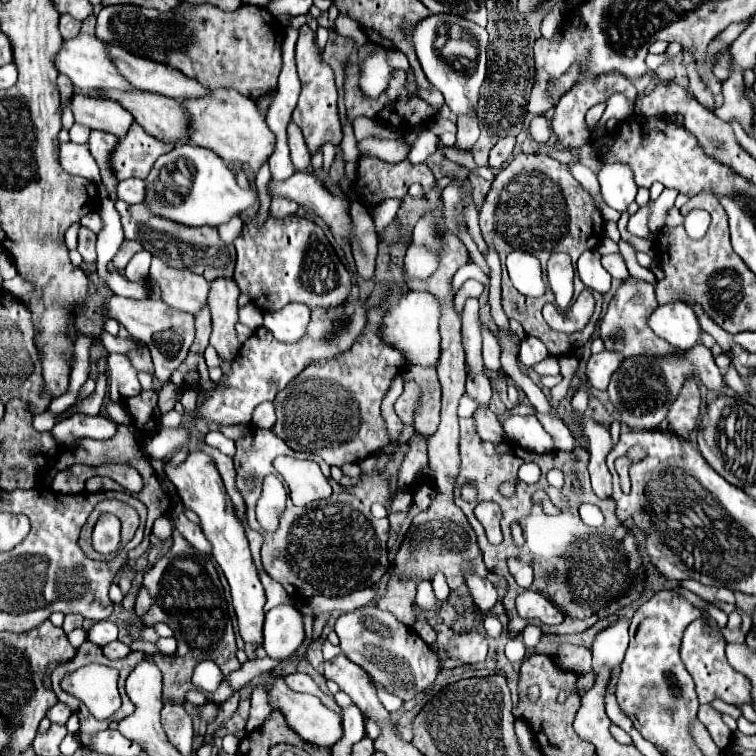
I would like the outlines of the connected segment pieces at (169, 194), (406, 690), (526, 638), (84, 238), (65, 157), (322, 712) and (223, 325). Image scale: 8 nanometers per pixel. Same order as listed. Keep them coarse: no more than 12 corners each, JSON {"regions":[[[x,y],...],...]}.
{"regions":[[[177,144],[145,178],[151,212],[219,226],[259,204],[221,156]],[[373,604],[341,614],[341,652],[413,700],[441,670],[413,628]],[[535,624],[523,630],[527,648],[535,648],[543,638],[541,628]],[[79,226],[79,254],[83,262],[97,262],[95,232]],[[61,144],[61,166],[95,184],[99,166],[87,144]],[[269,674],[269,706],[305,742],[333,746],[341,718]],[[235,280],[211,282],[211,346],[223,372],[241,348],[235,334]]]}

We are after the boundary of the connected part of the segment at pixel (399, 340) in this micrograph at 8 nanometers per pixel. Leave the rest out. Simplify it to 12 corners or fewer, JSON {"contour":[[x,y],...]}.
{"contour":[[409,292],[385,312],[383,338],[411,364],[439,358],[441,304]]}

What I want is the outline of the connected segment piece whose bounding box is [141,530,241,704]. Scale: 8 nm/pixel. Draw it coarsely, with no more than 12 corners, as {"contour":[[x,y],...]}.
{"contour":[[177,530],[143,576],[143,624],[175,632],[153,654],[163,704],[185,702],[195,664],[237,670],[235,634],[209,556]]}

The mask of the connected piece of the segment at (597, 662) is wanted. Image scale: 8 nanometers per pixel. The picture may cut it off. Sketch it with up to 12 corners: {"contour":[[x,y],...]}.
{"contour":[[627,618],[597,632],[593,668],[621,664],[627,644]]}

